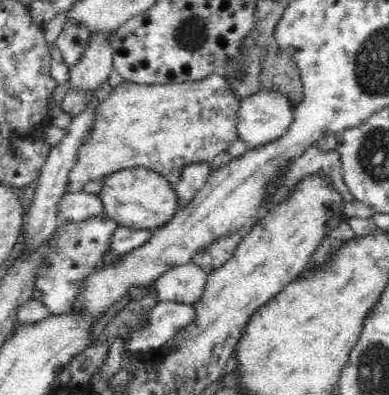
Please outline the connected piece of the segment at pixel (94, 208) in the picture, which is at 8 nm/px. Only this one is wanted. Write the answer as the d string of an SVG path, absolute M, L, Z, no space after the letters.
M77 192L65 194L59 201L59 211L57 219L59 223L85 221L97 215L104 215L103 204L99 194L90 194L87 192Z

